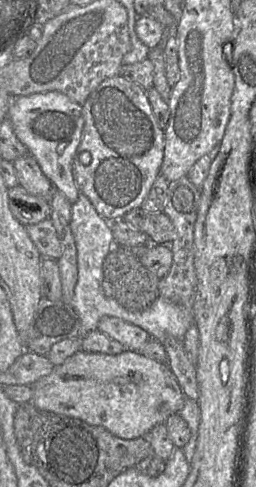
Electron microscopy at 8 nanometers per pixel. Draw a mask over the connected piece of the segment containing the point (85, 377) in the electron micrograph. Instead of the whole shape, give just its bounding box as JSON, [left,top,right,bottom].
[30,350,186,439]

